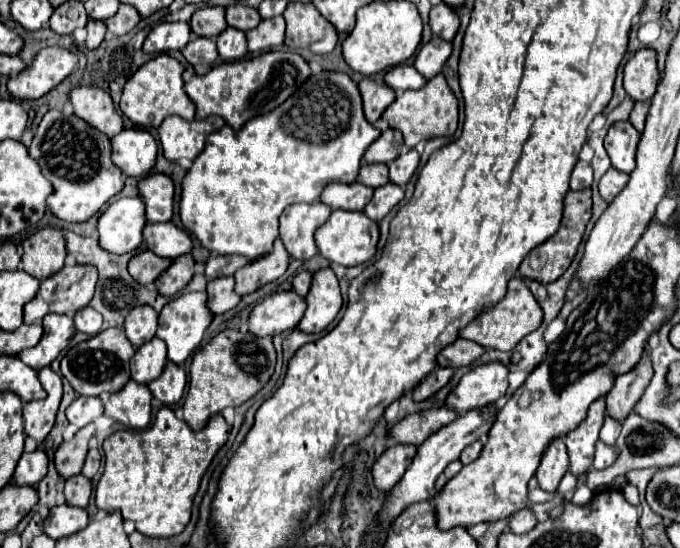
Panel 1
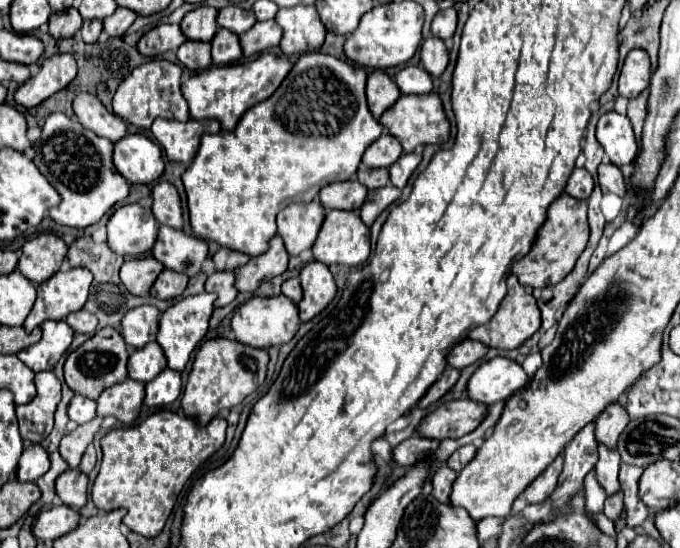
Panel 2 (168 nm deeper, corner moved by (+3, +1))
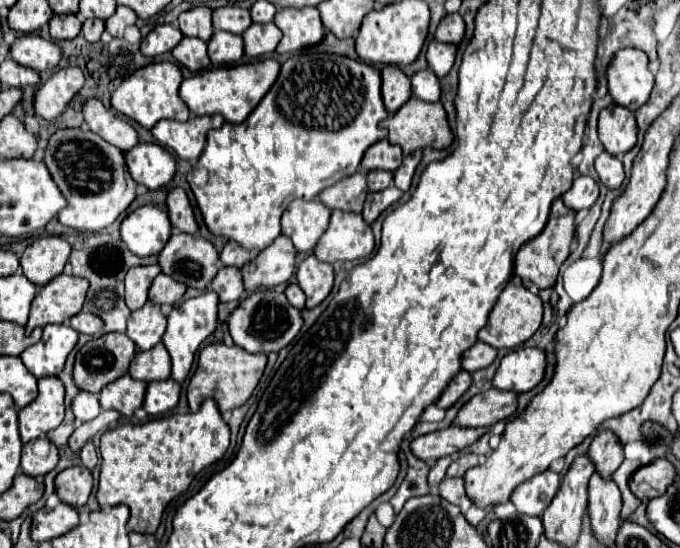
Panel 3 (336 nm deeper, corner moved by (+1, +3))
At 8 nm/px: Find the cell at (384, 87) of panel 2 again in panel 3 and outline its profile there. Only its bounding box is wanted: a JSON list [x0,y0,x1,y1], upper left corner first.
[382,65,410,115]

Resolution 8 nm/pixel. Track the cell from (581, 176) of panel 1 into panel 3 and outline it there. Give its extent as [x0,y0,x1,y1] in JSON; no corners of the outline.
[562,175,598,211]

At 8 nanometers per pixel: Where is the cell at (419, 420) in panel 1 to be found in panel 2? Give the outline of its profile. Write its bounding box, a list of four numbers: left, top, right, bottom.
[418,399,488,439]

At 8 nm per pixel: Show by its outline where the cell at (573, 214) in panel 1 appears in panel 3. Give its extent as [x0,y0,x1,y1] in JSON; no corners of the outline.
[514,199,576,289]

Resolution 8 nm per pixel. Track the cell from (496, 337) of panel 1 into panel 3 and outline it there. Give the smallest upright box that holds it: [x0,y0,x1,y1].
[478,275,542,349]

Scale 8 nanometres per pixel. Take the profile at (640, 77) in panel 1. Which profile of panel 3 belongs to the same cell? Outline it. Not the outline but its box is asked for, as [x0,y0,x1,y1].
[606,47,654,111]

